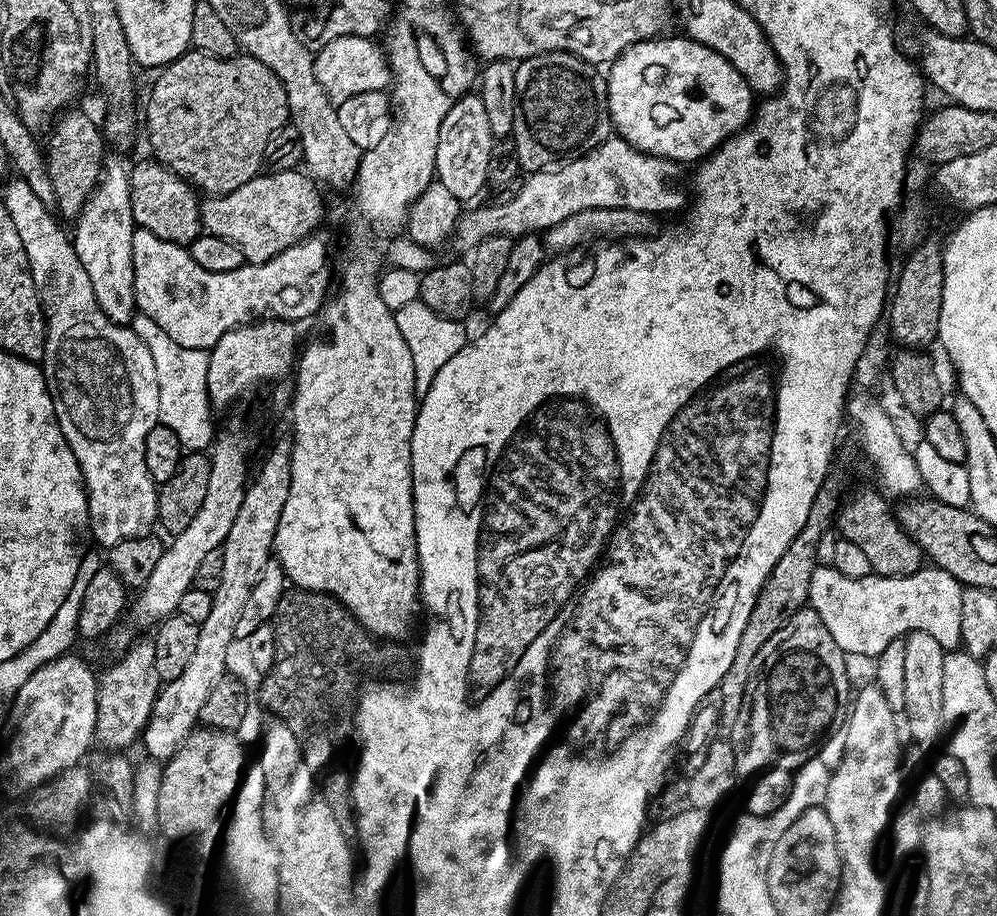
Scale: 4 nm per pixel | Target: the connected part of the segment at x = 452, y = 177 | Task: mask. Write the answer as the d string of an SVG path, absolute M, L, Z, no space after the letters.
M479 95L464 96L453 103L452 109L442 122L442 130L438 134L438 154L436 155L435 179L454 198L462 202L472 202L487 185L487 164L494 151L494 137L490 130L490 122L486 122L486 106L482 106Z

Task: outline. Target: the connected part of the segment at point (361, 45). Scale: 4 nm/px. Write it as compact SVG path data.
M366 36L334 38L334 42L326 42L326 46L315 49L314 74L322 90L326 90L332 103L337 106L354 94L385 91L394 79L383 47L375 39Z

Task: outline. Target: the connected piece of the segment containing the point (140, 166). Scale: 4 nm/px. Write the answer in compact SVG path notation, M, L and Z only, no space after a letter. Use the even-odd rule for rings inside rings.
M155 158L147 159L131 165L128 173L132 219L139 227L158 238L169 240L172 244L187 246L202 232L201 201L196 200L197 193L188 181L181 180L171 170L159 164Z

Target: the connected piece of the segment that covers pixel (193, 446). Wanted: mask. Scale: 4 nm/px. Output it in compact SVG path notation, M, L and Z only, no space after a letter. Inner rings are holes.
M139 312L130 321L130 326L150 350L150 356L158 375L160 423L178 434L185 449L207 451L215 434L212 428L212 403L208 396L206 374L209 372L209 356L205 349L185 348L178 345L152 318Z

